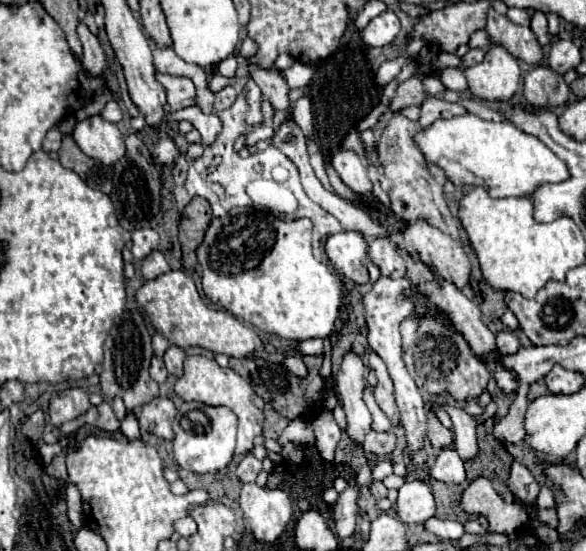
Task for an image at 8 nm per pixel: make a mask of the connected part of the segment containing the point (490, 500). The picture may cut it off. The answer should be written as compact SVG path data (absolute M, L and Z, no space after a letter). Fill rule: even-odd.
M479 477L463 491L461 507L467 513L487 517L491 533L513 533L529 519L521 503L505 503L485 477Z

